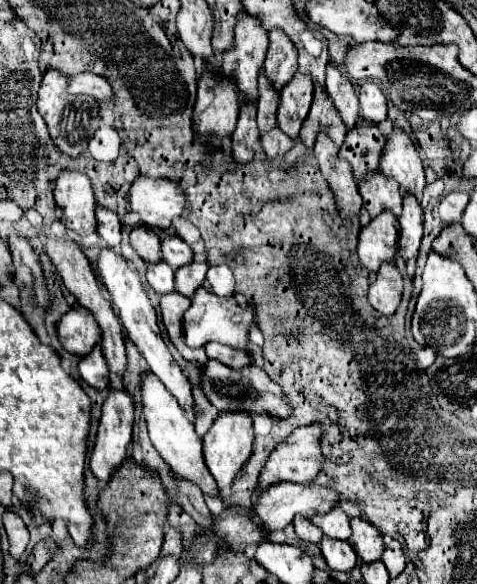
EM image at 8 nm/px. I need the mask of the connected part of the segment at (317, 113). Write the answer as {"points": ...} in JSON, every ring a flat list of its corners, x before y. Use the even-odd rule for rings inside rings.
{"points":[[315,84,313,104,311,104,307,120,301,126,299,140,303,140,303,144,307,144,307,148,313,148,319,130,325,130,327,136,335,142,335,146,341,146,345,140,345,134,347,134,347,130,345,130,337,110,333,108,331,100,323,92,323,88,319,84]]}

